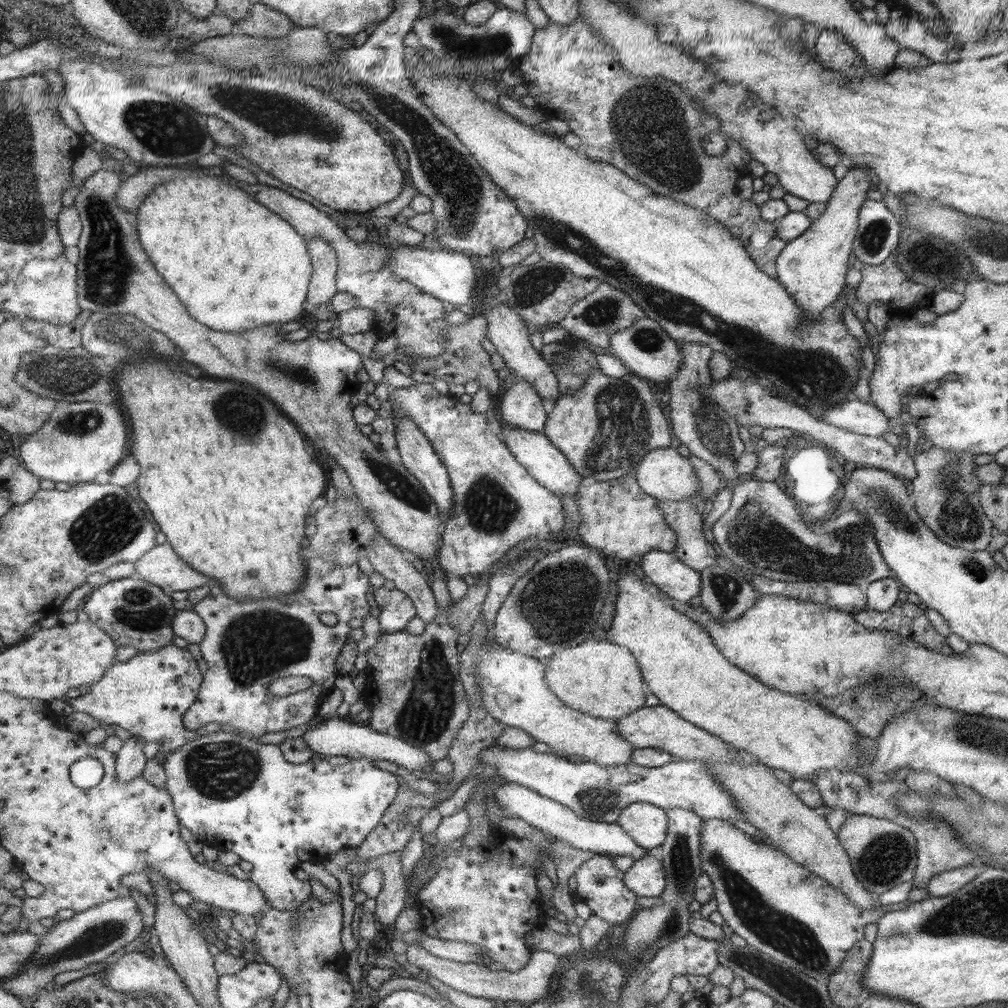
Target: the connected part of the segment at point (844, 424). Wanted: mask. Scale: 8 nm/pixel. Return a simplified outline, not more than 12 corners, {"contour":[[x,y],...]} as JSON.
{"contour":[[859,399],[819,417],[861,436],[881,437],[889,426],[881,410]]}

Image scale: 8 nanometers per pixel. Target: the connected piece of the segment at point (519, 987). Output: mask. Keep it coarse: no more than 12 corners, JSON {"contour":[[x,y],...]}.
{"contour":[[533,951],[518,972],[434,958],[406,962],[469,996],[530,1004],[549,997],[559,955]]}

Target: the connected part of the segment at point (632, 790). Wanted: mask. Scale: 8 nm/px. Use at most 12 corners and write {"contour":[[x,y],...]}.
{"contour":[[492,745],[479,765],[615,823],[634,802],[742,819],[697,759],[655,768]]}

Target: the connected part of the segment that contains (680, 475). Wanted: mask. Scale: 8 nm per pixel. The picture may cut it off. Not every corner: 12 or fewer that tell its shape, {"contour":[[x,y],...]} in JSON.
{"contour":[[669,447],[645,454],[632,474],[657,501],[698,493],[689,458]]}

